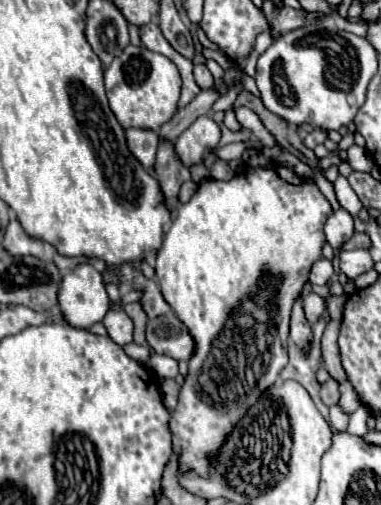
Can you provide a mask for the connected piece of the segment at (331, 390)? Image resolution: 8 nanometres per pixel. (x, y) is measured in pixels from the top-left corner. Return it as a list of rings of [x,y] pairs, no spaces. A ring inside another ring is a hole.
[[[327,380],[325,384],[321,384],[319,396],[321,396],[321,402],[323,402],[325,406],[337,404],[337,400],[339,400],[339,388],[337,388],[337,382],[335,382],[335,380]]]

